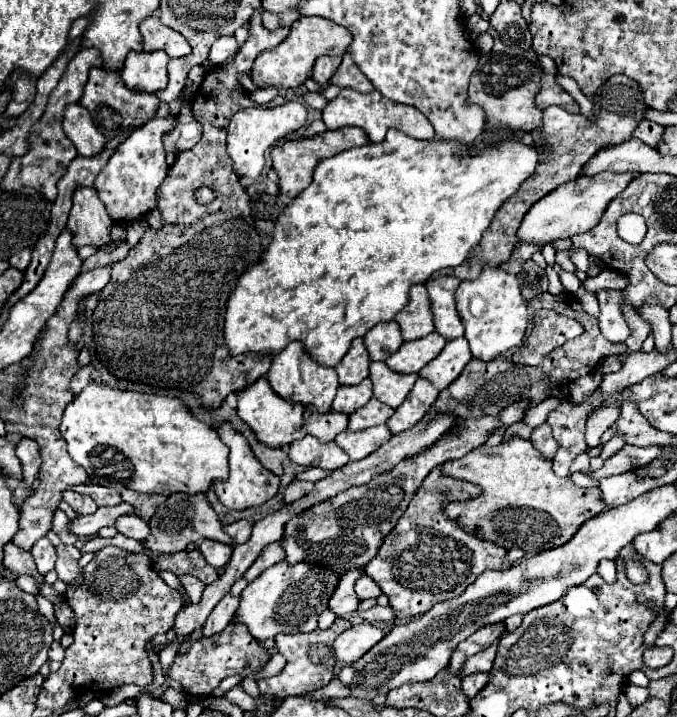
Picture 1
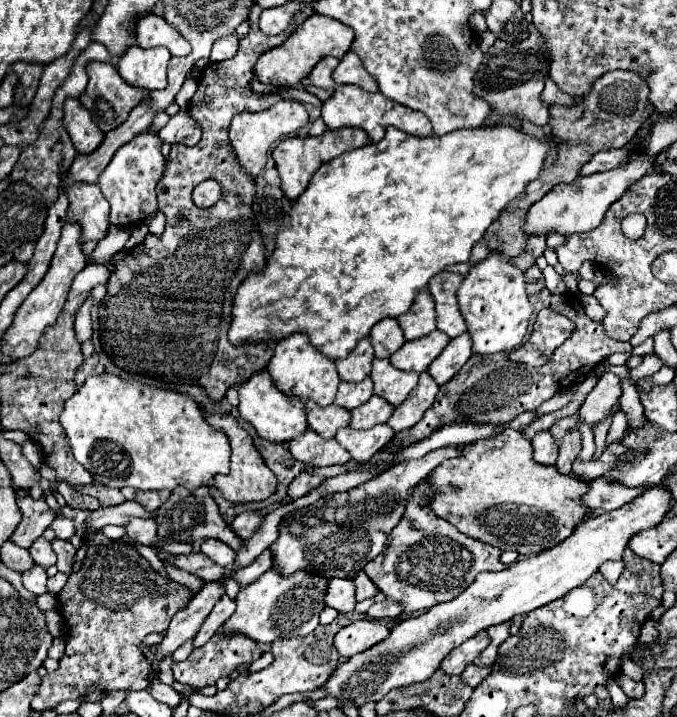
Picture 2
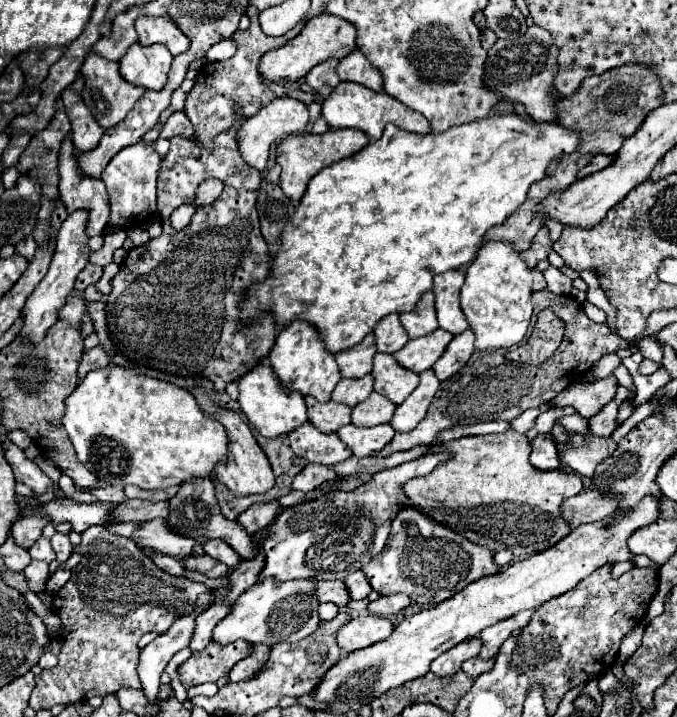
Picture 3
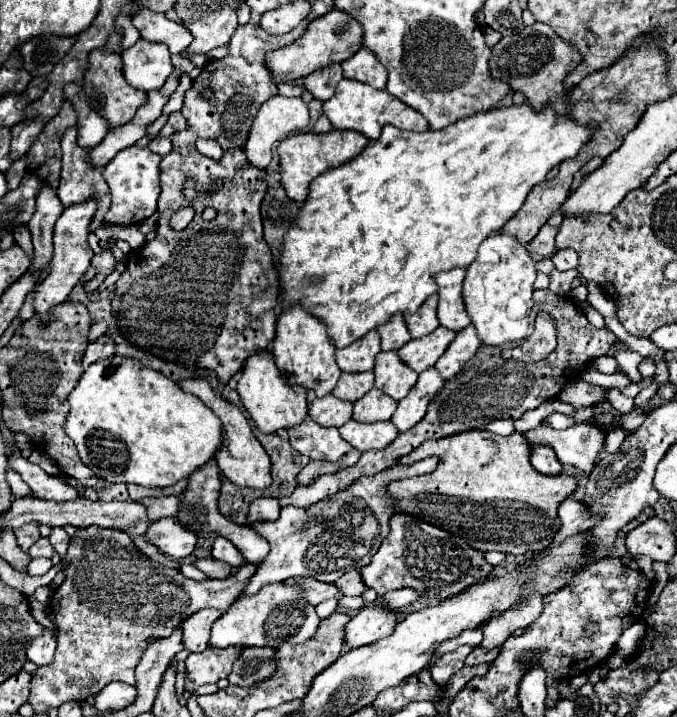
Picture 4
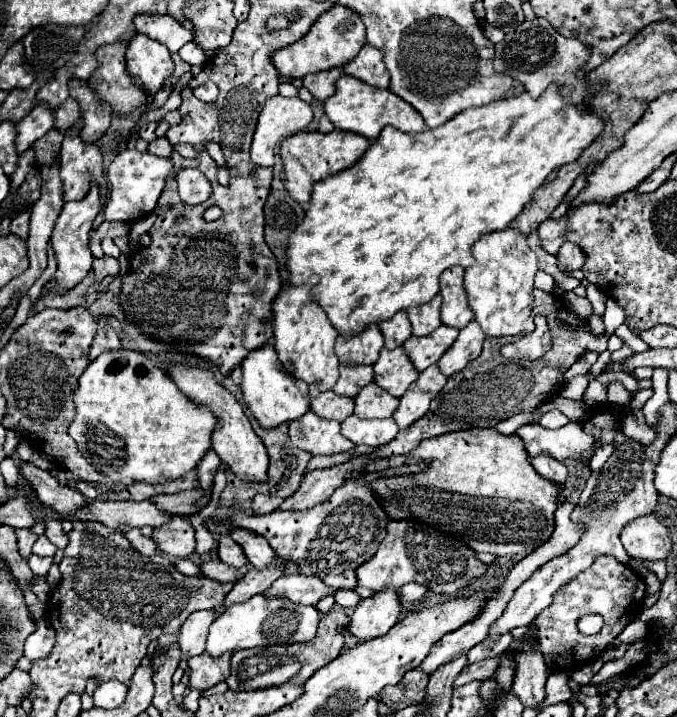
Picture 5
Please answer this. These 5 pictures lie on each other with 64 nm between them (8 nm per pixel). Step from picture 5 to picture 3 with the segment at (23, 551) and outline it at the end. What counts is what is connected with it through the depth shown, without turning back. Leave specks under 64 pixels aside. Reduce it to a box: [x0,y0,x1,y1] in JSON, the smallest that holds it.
[12,514,46,548]

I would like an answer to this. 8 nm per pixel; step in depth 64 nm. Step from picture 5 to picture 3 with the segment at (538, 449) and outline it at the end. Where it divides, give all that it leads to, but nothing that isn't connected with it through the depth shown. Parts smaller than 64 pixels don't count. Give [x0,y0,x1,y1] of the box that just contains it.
[556,430,616,476]

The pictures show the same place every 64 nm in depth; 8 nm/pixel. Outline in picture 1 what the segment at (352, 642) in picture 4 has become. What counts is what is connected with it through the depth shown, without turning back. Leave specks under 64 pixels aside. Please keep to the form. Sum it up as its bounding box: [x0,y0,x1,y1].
[334,624,386,664]

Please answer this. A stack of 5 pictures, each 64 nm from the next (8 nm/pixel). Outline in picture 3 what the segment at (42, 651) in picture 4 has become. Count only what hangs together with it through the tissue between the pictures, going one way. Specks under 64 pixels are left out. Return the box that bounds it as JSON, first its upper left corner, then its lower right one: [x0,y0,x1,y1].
[38,642,56,668]

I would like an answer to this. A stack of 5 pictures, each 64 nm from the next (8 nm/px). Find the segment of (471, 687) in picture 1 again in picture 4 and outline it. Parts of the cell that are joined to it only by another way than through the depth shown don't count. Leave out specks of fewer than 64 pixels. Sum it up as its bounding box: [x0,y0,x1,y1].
[466,646,500,666]

